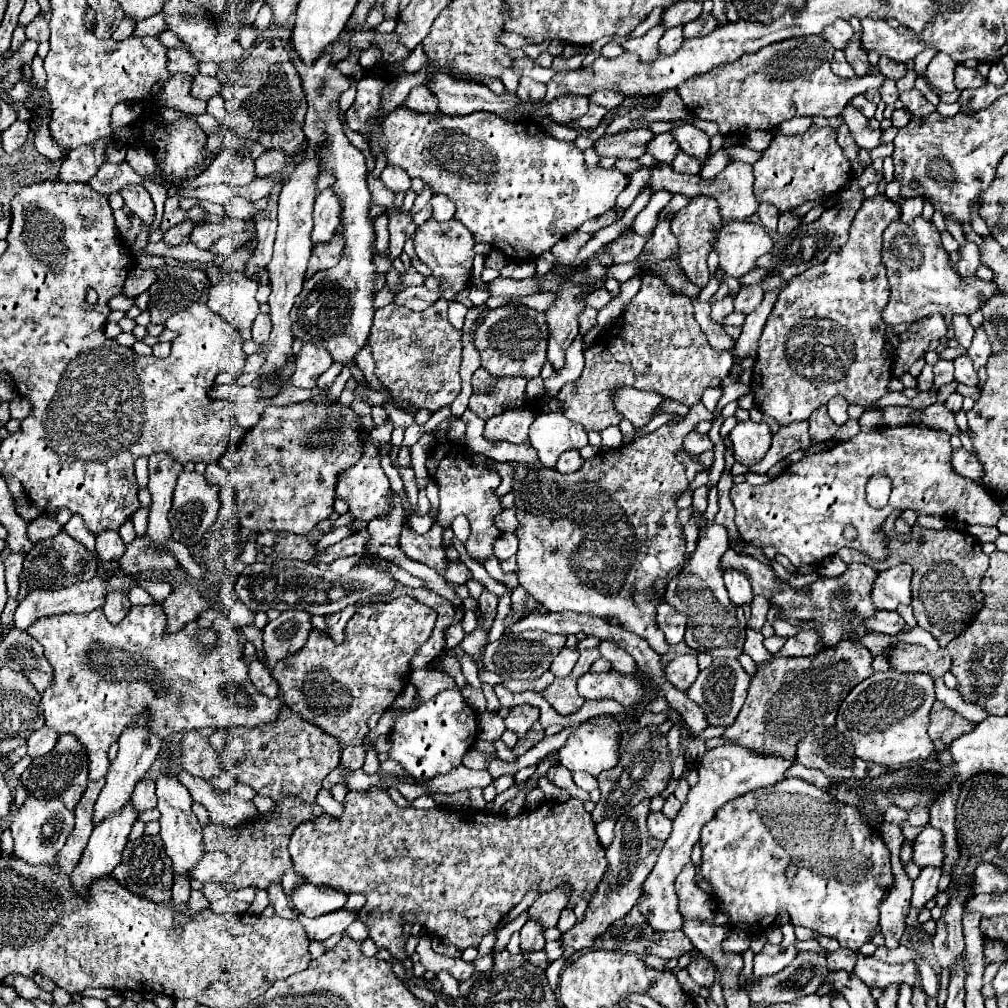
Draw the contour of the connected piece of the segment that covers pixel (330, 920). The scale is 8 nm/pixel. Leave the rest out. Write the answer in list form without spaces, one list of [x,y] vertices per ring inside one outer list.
[[[337,910],[333,914],[325,914],[325,916],[319,916],[315,920],[311,920],[307,916],[299,916],[297,920],[303,924],[309,940],[323,942],[333,934],[341,934],[355,920],[355,916],[347,910]]]

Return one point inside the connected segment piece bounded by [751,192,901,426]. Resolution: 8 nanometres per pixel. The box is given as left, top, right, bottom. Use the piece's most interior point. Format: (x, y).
(825, 336)

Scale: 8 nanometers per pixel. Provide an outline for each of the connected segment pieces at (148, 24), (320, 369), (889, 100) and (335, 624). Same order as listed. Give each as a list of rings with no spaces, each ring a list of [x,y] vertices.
[[[159,12],[155,16],[149,16],[149,18],[141,20],[141,22],[137,22],[133,36],[139,36],[139,38],[143,38],[143,36],[155,36],[161,30],[165,30],[165,18]]]
[[[305,344],[295,358],[297,370],[293,374],[293,386],[297,388],[315,388],[317,378],[333,364],[329,350],[313,344]]]
[[[885,78],[885,82],[883,82],[881,88],[879,88],[879,94],[886,105],[894,104],[895,100],[899,98],[899,90],[895,88],[895,80]]]
[[[359,603],[351,604],[351,606],[347,606],[347,608],[341,610],[341,612],[335,612],[335,614],[327,614],[327,616],[325,616],[325,622],[327,622],[327,628],[329,628],[327,632],[329,632],[331,638],[335,638],[337,642],[341,642],[345,624],[349,622],[349,618],[353,616],[353,610],[357,610],[359,605]]]

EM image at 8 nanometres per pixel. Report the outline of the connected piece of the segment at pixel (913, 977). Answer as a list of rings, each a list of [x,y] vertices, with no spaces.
[[[859,954],[857,966],[853,970],[867,986],[885,988],[889,984],[909,984],[915,986],[919,980],[919,972],[915,962],[905,964],[885,964],[873,956]]]

